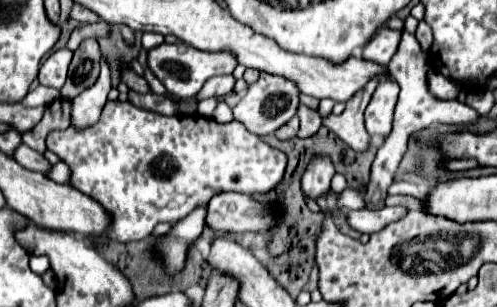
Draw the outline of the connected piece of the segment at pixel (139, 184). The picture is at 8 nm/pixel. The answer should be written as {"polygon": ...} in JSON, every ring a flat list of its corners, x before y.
{"polygon":[[113,100,113,102,107,102,103,112,101,112,101,118,97,124,89,126,89,128,75,128,75,126,69,126,65,130,53,130,49,132,49,138,47,138,47,150,55,152,59,156,61,162,65,162,71,170,71,178,69,178,69,186,81,190,83,194,87,194,89,198,93,198,95,202,101,202,101,206,105,206,105,210,109,210,111,218,113,218,113,226,109,226,109,238,111,240,117,240,117,242,131,242,131,240,143,240,147,238,153,228,161,222,169,222,169,224,175,224,177,220,185,218,185,214,189,214,191,210,195,210,197,206,201,204,207,204,215,194,221,194,221,192,241,192,241,194,265,194,269,190,273,190,283,174,285,174,285,166,287,166,287,156,281,152,281,150,275,150,271,148,269,144,265,144,259,136,251,134,245,130,245,126,241,126,239,122,229,122,229,124,219,124,215,122,213,118,203,118,203,116,163,116,163,114,157,114,157,112,151,112,151,110,143,110,143,108,137,108,133,106,129,100,127,102,119,102,119,100]]}

